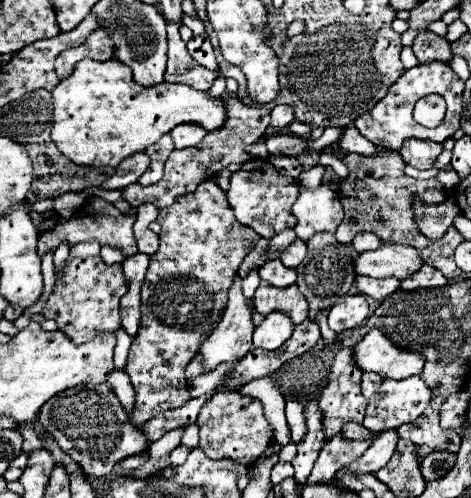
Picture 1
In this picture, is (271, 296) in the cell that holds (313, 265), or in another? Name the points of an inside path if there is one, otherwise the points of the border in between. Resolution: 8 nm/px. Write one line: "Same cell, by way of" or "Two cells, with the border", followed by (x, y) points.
Two cells, with the border (296, 284), (299, 288), (299, 291), (303, 293), (305, 299), (308, 301), (308, 318)

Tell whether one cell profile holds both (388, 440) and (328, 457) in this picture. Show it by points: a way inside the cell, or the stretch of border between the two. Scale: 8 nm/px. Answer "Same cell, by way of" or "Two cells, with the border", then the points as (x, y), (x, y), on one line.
Two cells, with the border (345, 470), (345, 467), (355, 462), (356, 458), (361, 458), (361, 455), (371, 446), (373, 440)

